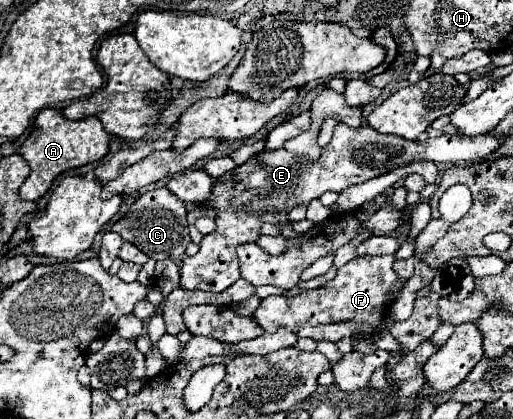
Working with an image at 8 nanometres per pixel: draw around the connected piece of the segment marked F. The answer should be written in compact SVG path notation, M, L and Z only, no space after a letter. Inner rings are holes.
M363 255L355 257L347 265L343 265L337 271L337 277L329 281L325 287L301 291L295 297L267 297L261 301L257 311L253 313L253 319L267 331L277 331L279 327L287 327L297 331L305 325L323 325L323 323L341 323L341 321L357 321L367 325L377 325L387 315L387 295L391 291L399 293L403 289L403 283L399 283L399 277L393 271L393 255Z

